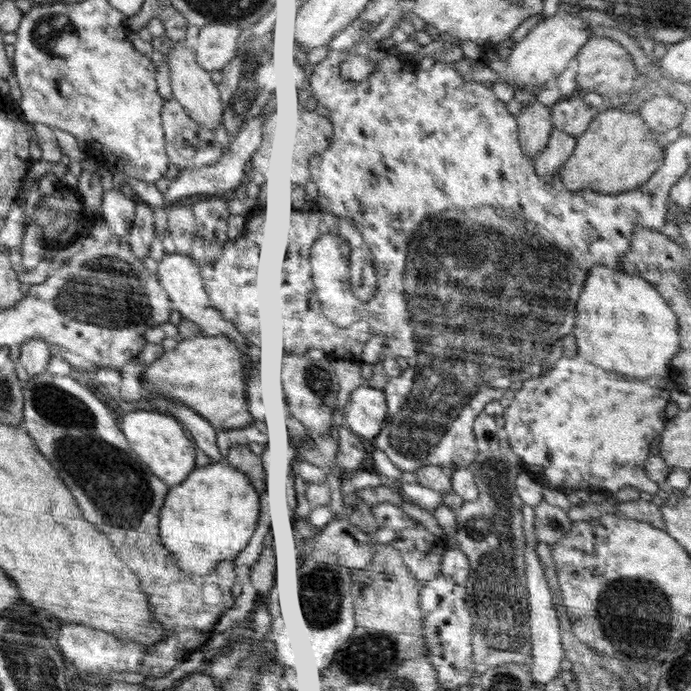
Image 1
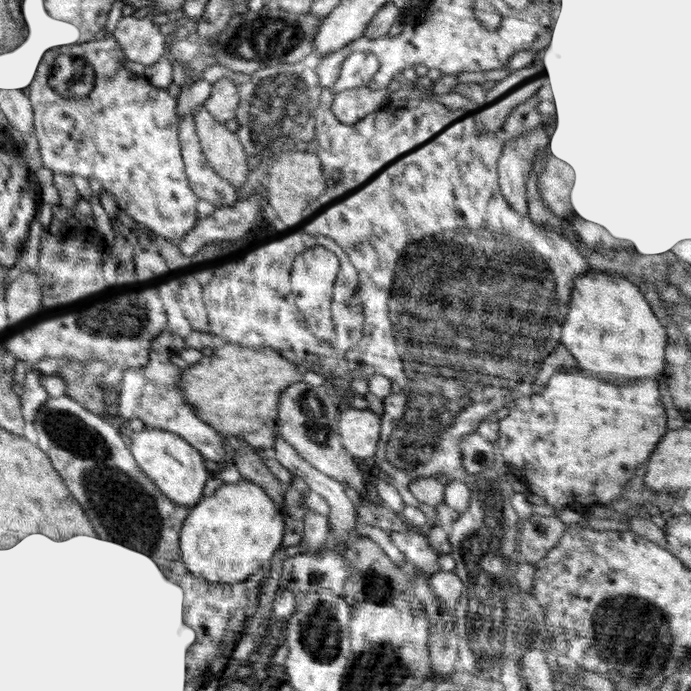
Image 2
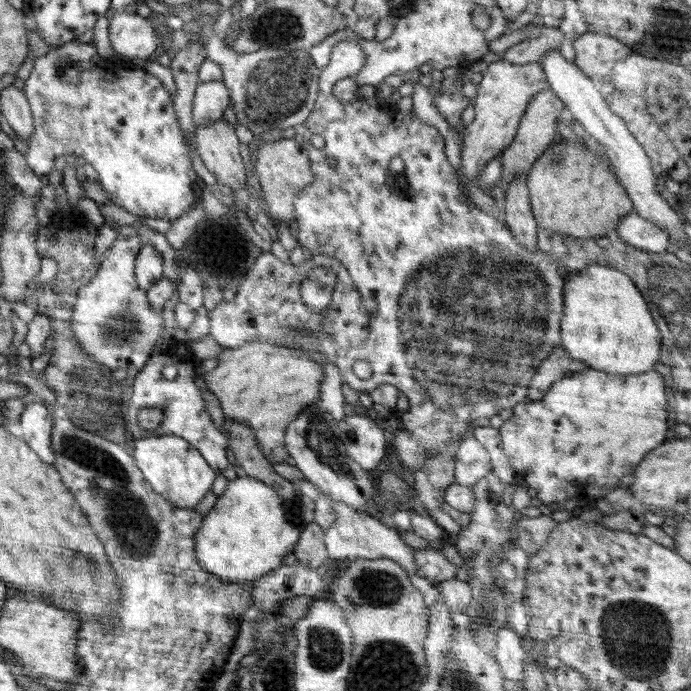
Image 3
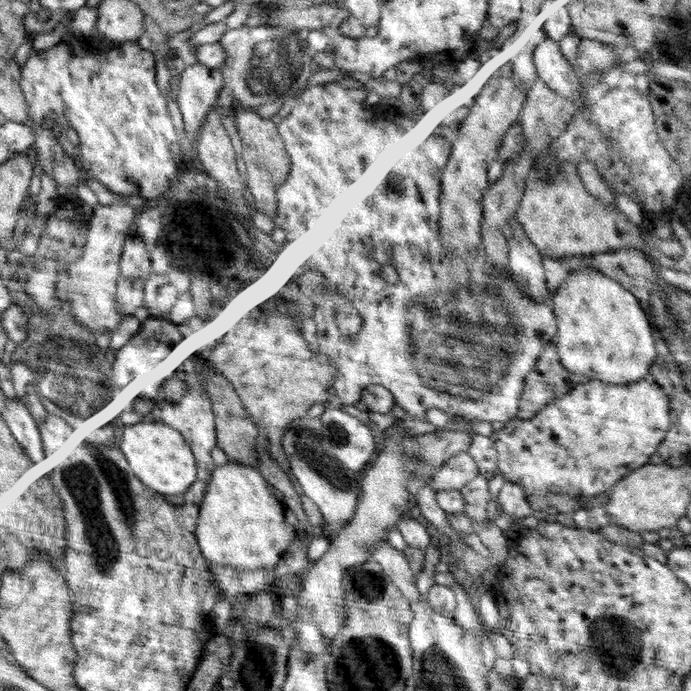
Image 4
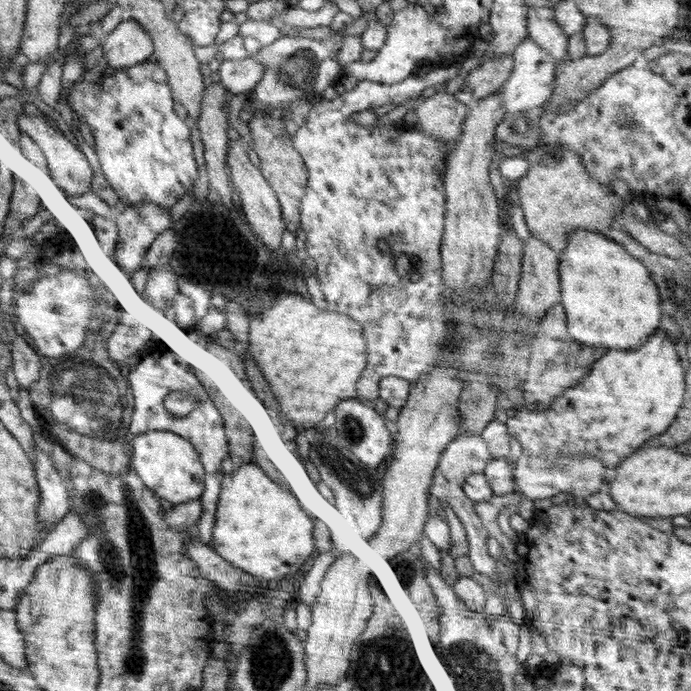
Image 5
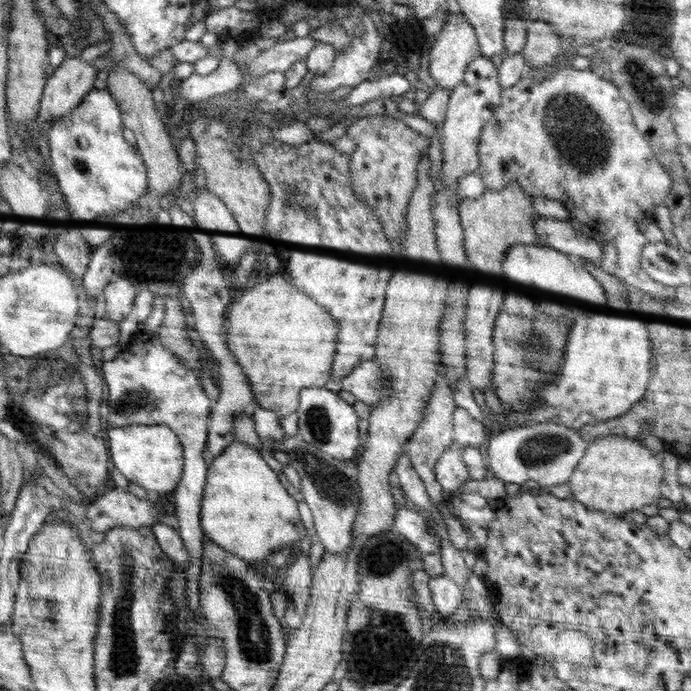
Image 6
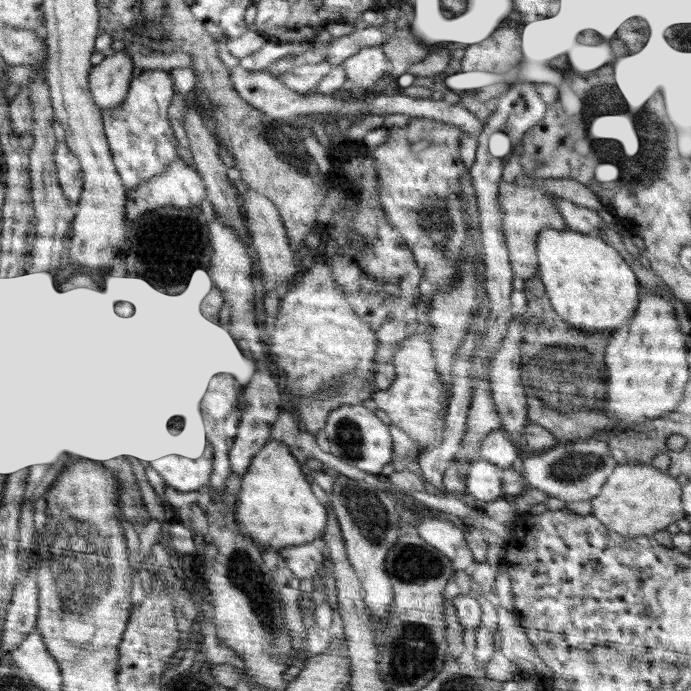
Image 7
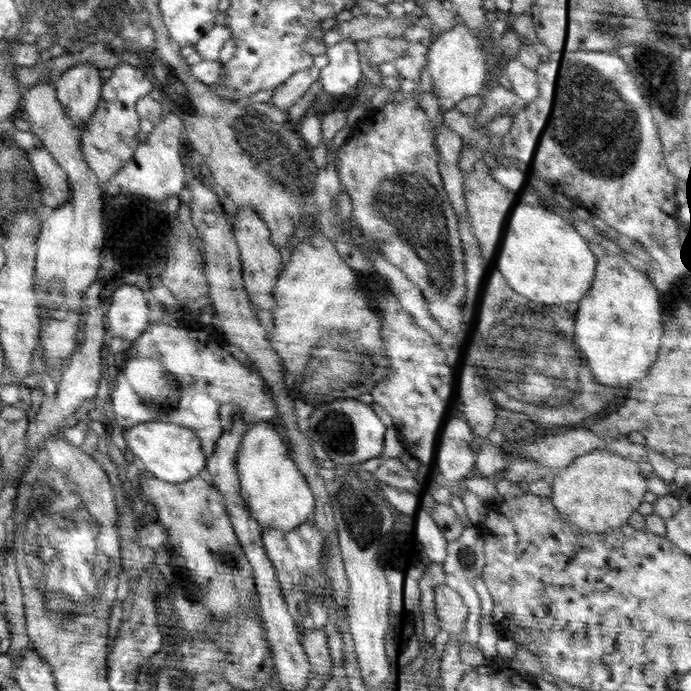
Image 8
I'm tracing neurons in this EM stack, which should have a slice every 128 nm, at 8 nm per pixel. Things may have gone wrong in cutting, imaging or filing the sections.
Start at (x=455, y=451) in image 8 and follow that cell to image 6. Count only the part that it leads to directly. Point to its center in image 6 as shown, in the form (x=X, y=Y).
(x=452, y=472)

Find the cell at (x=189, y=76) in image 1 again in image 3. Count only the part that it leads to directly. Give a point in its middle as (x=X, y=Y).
(x=217, y=146)

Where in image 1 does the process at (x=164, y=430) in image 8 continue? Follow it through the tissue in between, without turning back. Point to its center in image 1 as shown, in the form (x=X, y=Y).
(x=159, y=441)

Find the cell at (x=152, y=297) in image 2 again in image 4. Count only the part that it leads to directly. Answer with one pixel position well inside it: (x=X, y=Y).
(x=92, y=282)

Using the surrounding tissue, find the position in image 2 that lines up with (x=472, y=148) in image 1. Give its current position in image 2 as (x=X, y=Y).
(x=456, y=166)

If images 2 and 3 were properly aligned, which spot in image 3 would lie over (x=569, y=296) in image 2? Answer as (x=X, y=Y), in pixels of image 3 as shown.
(x=572, y=303)

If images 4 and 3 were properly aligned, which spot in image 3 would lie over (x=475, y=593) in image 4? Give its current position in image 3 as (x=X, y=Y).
(x=495, y=590)

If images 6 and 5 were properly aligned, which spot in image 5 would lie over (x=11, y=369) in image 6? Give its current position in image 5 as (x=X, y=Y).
(x=39, y=370)

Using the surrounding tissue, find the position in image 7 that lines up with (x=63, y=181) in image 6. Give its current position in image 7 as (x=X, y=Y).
(x=105, y=156)

